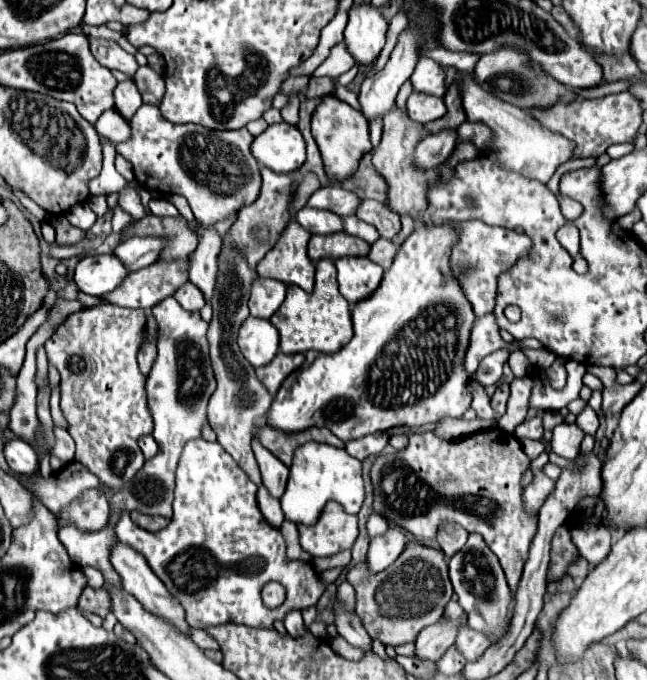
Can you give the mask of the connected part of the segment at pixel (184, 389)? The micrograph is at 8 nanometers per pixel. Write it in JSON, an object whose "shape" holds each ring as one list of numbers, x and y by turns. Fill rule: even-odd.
{"shape":[[168,297,168,301,160,301,160,305,152,309,152,315,158,323,158,357,146,379,146,393,148,407,154,417,152,437,160,449,156,457,144,463,124,493,104,495,112,513,114,509,138,509,140,513,170,519,174,501,174,473,188,439,198,439,202,435,202,427,208,425,206,405,216,391,216,379,208,355,208,323,200,319,200,313,188,313,178,305,178,301,174,301,174,297]]}

